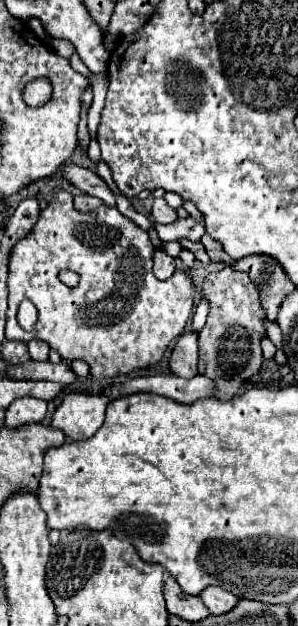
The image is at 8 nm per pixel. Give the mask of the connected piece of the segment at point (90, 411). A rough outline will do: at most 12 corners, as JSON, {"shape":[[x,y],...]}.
{"shape":[[66,393],[52,427],[70,441],[92,437],[110,399]]}

